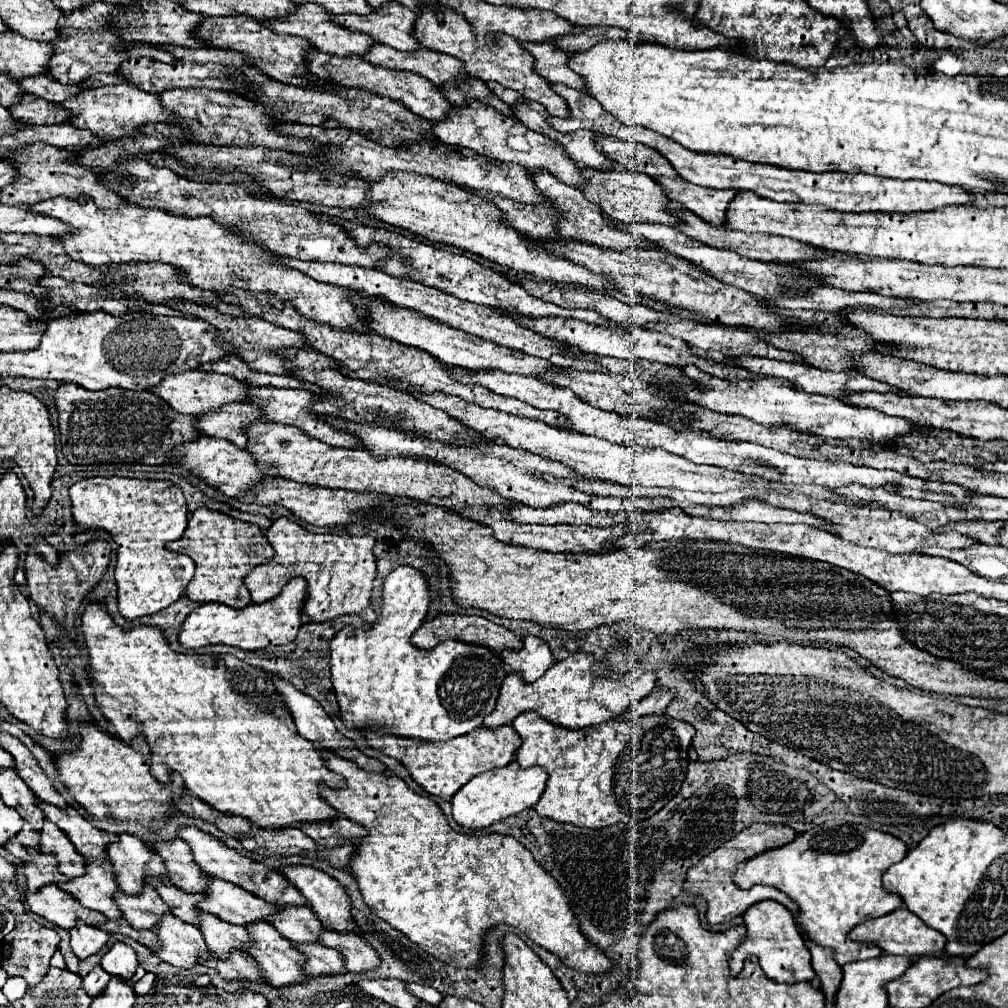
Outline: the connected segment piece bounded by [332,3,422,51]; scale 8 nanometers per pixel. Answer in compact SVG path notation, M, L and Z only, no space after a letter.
M386 3L370 15L334 15L332 21L350 31L370 33L374 41L390 45L398 51L416 51L422 47L412 37L416 13L400 3Z

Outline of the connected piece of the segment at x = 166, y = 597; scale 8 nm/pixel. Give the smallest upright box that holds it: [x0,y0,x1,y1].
[70,477,194,621]

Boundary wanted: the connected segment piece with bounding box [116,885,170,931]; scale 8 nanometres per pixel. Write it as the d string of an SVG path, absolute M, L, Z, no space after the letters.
M148 885L142 895L124 895L122 891L116 895L116 903L128 923L132 923L134 929L150 929L154 931L156 919L162 917L162 913L170 913L170 907L158 897L156 889Z

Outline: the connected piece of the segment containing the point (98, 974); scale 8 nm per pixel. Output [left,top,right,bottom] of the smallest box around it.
[84,967,108,997]

